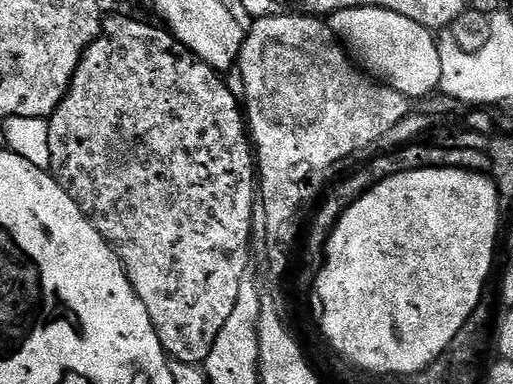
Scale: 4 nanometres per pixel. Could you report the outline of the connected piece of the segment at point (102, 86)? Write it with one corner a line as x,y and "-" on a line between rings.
103,16
102,30
98,32
98,38
84,51
84,55
80,59
80,67
76,67
76,75
72,75
72,83
70,90
64,95
64,99
60,103
60,107
56,107
56,111
50,116
48,127
48,155
50,156
50,168
48,170
54,182
57,183
64,192
76,203
76,207
80,207
80,211
92,223
92,227
96,227
96,231
100,231
100,235
112,247
112,251
120,259
120,263
124,267
124,271
128,275
128,279
132,283
132,287
136,291
136,295
140,299
140,303
144,303
144,311
148,311
148,319
152,319
152,327
156,331
156,335
160,339
162,349
165,351
170,361
179,361
180,363
188,363
189,365
201,366
208,359
209,352
212,351
212,345
216,341
216,335
221,327
228,320
228,315
232,312
232,307
236,304
236,295
239,294
240,281
251,268
250,265
250,228
254,225
254,213
256,217
256,150
252,144
252,138
248,132
247,122
244,120
244,109
234,98
234,93
228,86
222,82
223,74
217,69
213,69
208,63
204,63
190,49
186,49
180,42
174,38
174,34
165,28
157,29
154,25
149,25
146,21
137,21
134,17
110,17

